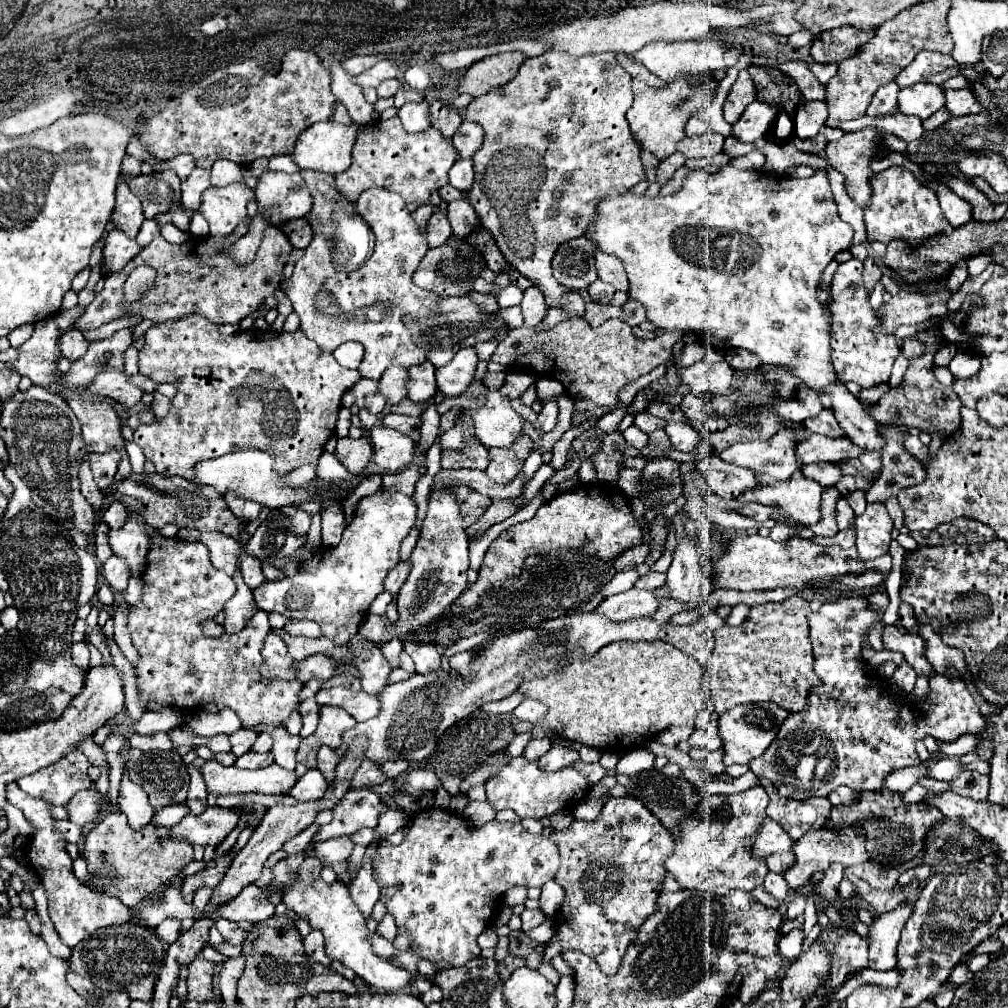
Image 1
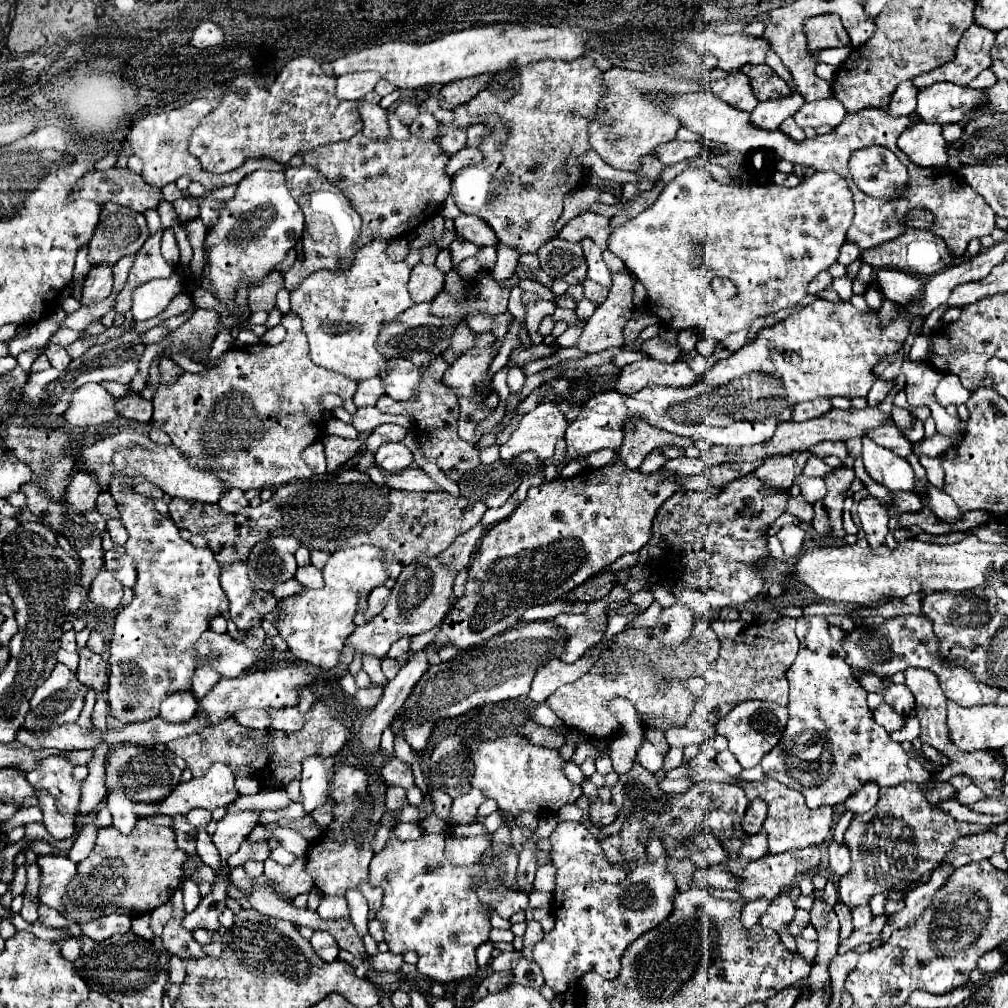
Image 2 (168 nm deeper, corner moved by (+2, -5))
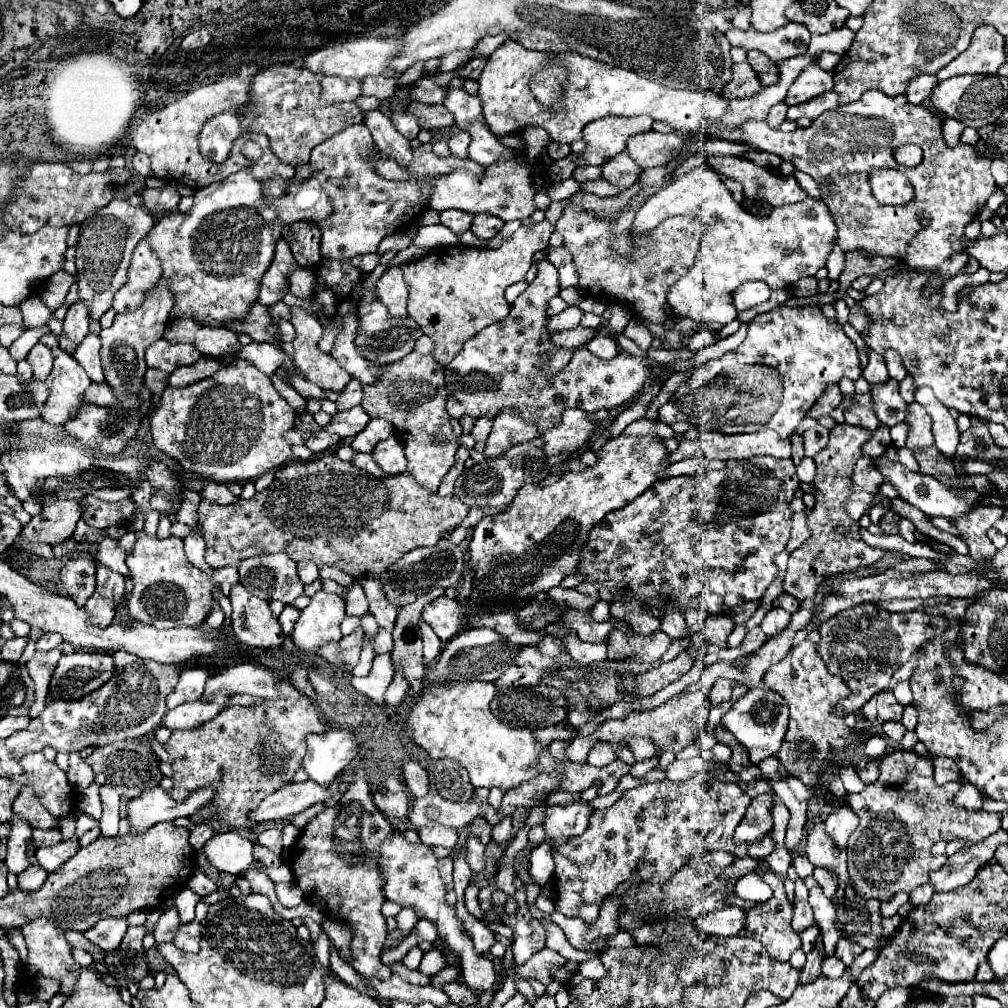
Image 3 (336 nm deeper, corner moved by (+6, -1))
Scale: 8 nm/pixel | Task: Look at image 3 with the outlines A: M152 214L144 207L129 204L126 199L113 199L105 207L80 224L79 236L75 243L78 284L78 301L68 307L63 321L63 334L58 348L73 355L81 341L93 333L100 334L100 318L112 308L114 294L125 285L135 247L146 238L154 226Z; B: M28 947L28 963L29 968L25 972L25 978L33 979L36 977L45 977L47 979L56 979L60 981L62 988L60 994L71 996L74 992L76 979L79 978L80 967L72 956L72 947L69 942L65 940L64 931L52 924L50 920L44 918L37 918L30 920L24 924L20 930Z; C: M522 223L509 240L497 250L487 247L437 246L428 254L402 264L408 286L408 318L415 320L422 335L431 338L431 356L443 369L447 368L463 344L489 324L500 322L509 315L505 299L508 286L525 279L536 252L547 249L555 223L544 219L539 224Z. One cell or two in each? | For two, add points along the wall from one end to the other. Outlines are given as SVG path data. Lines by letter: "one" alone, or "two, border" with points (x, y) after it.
A: two, border (78, 301), (84, 305), (88, 312), (88, 330), (90, 332)
B: one
C: one

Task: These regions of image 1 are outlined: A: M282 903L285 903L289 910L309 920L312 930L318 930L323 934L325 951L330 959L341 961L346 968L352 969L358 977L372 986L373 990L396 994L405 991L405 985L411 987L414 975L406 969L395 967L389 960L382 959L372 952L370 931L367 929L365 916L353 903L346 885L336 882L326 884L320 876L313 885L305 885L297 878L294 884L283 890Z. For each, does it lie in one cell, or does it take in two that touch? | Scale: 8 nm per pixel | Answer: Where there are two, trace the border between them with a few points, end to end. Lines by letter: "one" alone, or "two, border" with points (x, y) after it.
A: one

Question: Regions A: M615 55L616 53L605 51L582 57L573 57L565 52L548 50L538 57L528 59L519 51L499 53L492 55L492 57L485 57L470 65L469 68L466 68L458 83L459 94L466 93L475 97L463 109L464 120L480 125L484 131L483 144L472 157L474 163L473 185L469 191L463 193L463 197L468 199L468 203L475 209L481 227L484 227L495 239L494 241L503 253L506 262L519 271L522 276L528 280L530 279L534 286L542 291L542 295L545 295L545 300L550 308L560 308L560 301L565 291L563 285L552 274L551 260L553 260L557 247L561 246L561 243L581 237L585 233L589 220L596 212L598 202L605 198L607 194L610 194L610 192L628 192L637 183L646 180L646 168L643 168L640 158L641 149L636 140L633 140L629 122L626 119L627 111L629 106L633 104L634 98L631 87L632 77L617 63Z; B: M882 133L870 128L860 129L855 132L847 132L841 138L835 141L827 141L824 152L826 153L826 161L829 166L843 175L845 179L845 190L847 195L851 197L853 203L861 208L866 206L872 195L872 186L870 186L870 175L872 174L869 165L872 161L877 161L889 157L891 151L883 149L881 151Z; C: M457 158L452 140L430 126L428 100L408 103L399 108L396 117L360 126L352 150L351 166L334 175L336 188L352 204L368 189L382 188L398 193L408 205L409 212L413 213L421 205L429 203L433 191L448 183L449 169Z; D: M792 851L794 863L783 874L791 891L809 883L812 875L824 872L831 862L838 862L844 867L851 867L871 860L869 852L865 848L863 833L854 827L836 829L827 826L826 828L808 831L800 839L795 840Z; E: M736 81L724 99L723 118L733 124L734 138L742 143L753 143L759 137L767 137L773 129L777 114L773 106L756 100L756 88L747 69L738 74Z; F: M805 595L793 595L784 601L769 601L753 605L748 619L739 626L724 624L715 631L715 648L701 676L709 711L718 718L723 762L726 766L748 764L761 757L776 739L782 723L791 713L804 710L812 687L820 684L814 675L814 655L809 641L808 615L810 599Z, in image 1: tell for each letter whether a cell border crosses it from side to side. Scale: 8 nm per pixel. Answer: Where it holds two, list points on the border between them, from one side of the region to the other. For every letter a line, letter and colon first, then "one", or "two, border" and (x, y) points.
A: two, border (525, 57), (512, 78), (475, 98)
B: one
C: two, border (398, 116), (401, 125), (409, 132), (424, 130), (430, 126)
D: one
E: two, border (756, 100), (753, 100), (742, 111), (734, 124)
F: two, border (789, 714), (781, 706), (772, 701), (765, 700), (736, 704), (717, 717)

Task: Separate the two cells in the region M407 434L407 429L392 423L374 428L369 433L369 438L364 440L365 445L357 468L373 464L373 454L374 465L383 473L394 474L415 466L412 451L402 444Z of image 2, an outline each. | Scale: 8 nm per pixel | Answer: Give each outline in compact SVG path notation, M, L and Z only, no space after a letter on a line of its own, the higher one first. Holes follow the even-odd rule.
M392 423L381 424L378 428L374 428L374 430L369 433L369 438L364 440L365 445L357 468L363 468L363 466L367 466L367 464L373 464L373 454L377 452L377 449L382 446L382 444L386 442L402 442L407 434L407 429Z
M386 442L374 455L374 465L383 473L394 474L415 466L412 451L402 442Z

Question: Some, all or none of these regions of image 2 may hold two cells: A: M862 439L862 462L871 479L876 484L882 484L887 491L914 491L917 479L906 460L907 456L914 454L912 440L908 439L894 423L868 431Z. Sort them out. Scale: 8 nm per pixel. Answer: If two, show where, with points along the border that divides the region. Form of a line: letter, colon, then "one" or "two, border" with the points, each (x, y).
A: two, border (866, 436), (882, 447), (891, 450), (896, 455), (905, 458)

